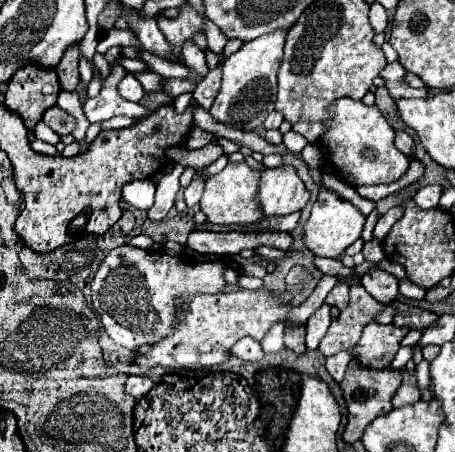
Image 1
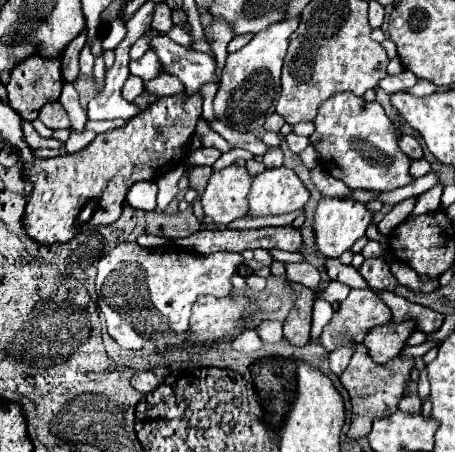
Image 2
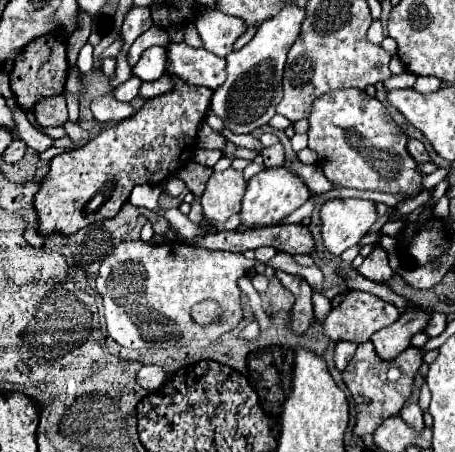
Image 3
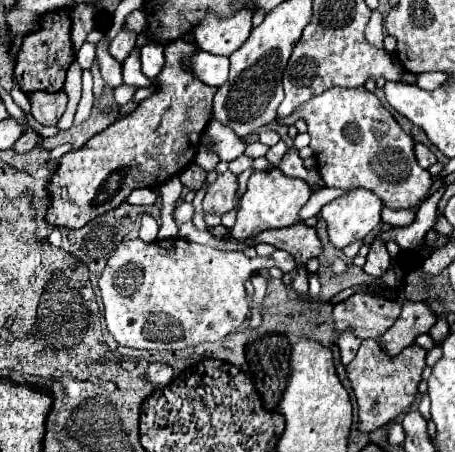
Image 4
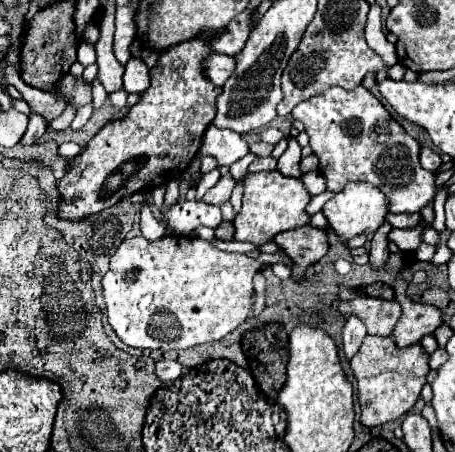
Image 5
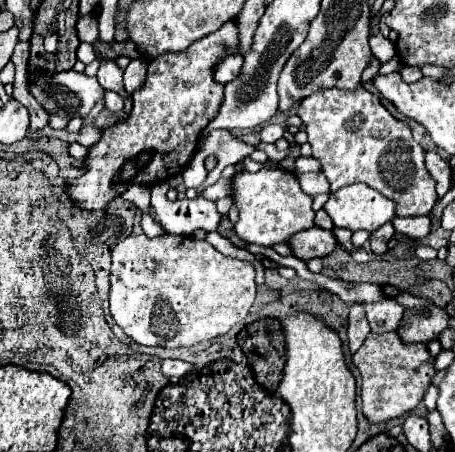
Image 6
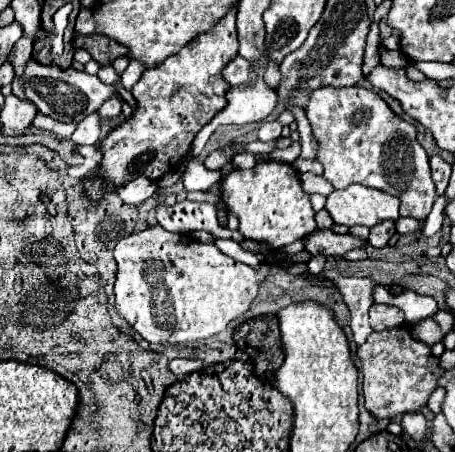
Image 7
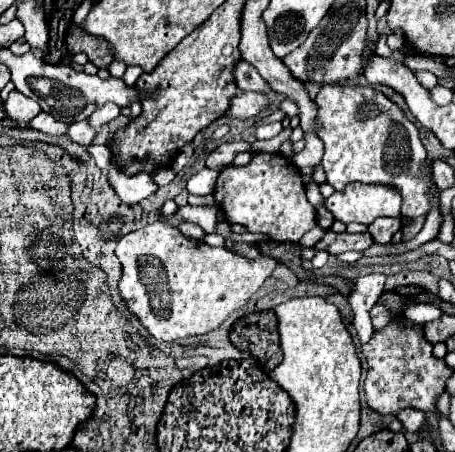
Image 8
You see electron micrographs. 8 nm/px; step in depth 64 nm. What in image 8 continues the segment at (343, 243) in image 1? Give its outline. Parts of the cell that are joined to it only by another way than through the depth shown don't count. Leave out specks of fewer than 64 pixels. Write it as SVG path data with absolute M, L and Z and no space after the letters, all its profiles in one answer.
M348 184L344 190L334 192L324 204L332 216L344 224L360 222L372 224L380 216L400 218L402 196L396 188L382 184Z

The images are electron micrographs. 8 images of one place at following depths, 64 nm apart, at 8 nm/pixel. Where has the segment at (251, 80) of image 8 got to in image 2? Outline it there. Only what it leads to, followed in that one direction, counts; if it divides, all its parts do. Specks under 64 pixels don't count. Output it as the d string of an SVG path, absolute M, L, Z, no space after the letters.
M168 36L152 40L152 48L162 60L168 74L178 76L186 86L186 92L198 92L204 84L218 82L216 58L186 46L172 42Z

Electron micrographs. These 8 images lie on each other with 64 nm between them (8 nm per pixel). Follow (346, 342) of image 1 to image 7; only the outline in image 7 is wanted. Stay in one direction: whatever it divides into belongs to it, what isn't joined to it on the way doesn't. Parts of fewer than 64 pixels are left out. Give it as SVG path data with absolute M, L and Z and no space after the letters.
M372 304L370 308L370 326L380 332L392 326L400 326L404 324L404 312L396 306L388 306L388 304Z

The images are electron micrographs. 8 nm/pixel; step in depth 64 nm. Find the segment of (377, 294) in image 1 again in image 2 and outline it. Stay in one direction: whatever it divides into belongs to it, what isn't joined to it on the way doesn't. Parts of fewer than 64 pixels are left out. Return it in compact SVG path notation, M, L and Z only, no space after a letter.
M382 256L364 260L364 264L358 268L358 272L364 276L364 280L368 282L368 286L374 292L378 292L378 290L394 290L394 286L398 284Z

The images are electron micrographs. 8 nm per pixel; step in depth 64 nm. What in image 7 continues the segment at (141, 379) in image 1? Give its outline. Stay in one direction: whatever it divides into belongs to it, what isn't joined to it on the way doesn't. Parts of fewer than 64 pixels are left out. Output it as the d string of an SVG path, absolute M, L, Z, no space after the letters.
M176 358L176 360L170 360L170 370L182 378L182 376L188 376L190 372L196 372L204 366L202 360L186 360L186 358Z

